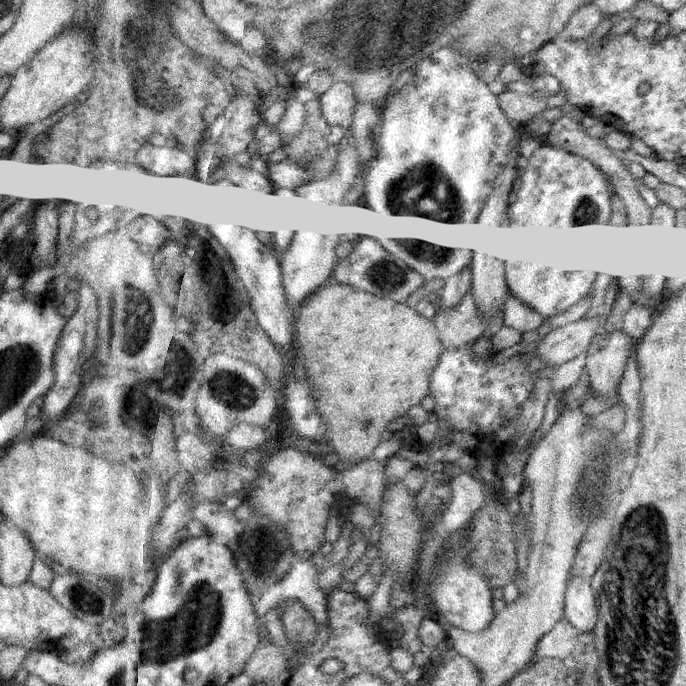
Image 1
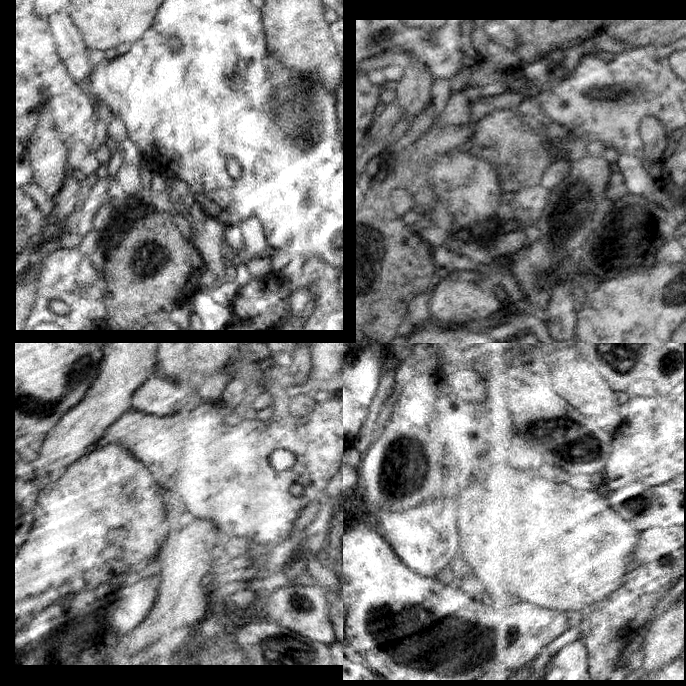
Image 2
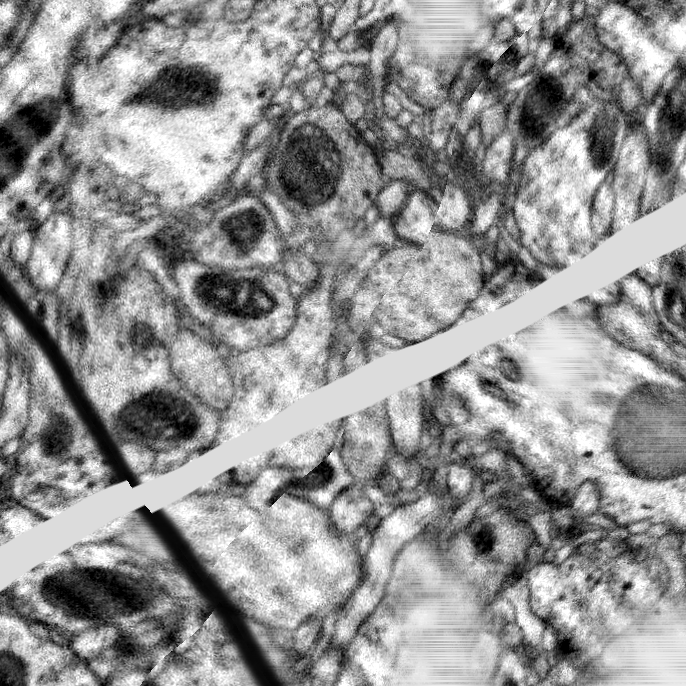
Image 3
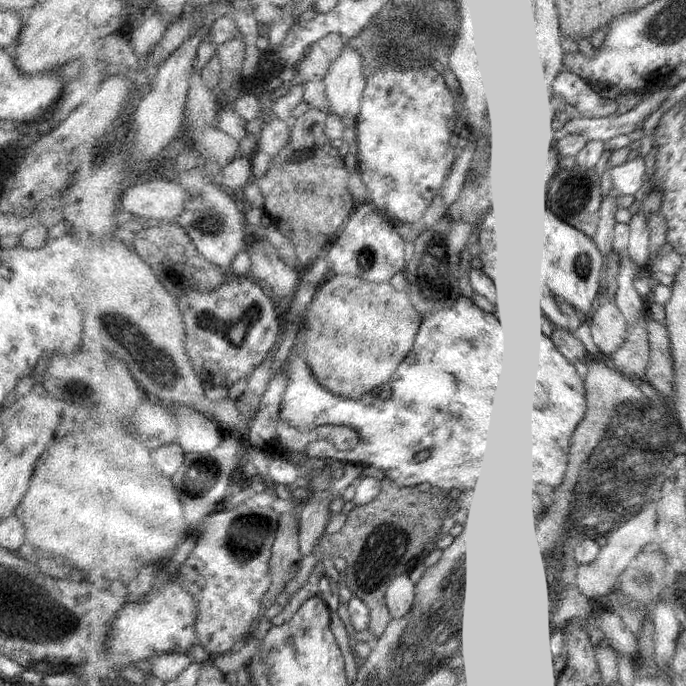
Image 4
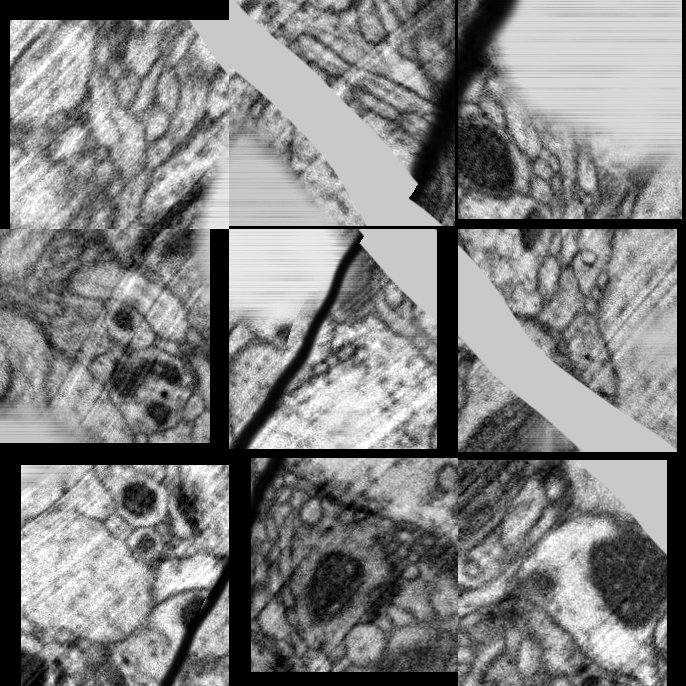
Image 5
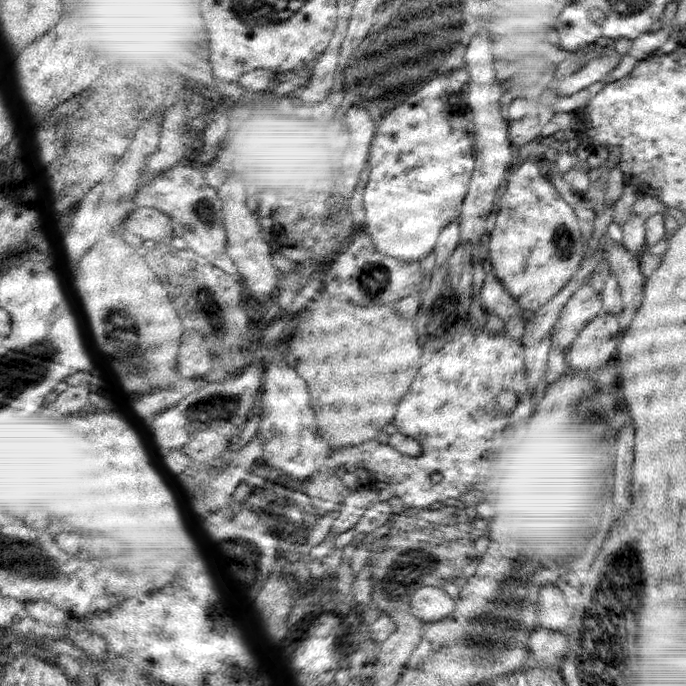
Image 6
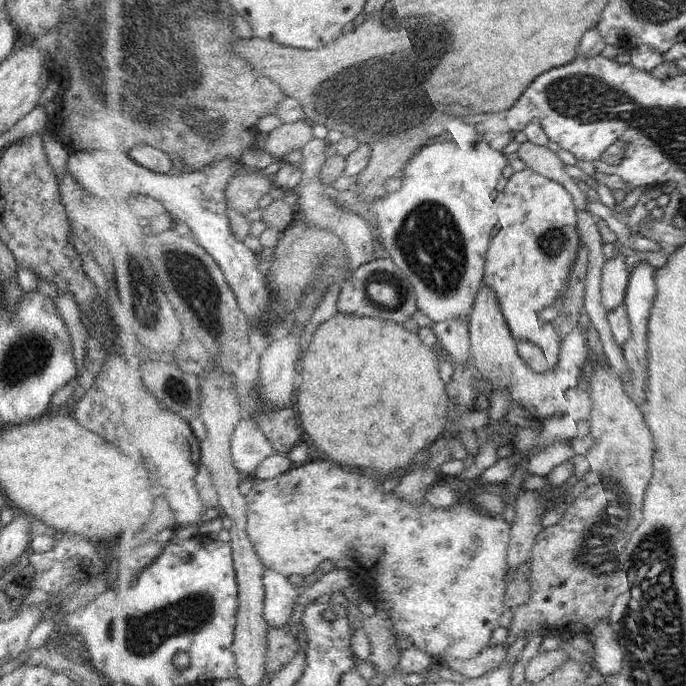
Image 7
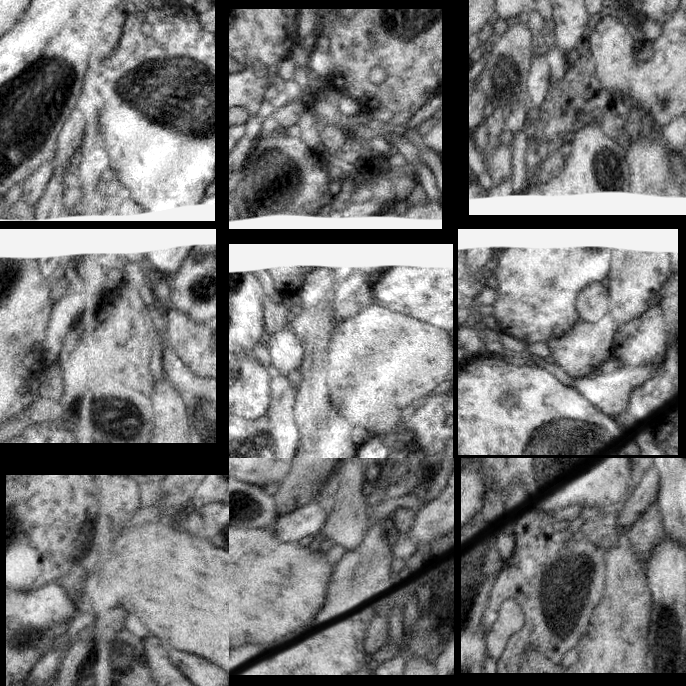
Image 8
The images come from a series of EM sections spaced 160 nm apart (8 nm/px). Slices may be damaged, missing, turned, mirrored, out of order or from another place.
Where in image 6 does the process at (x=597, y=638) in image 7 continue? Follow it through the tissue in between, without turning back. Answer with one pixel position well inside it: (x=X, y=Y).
(x=555, y=612)

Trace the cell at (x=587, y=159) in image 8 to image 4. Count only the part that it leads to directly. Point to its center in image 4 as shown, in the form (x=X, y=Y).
(x=561, y=269)

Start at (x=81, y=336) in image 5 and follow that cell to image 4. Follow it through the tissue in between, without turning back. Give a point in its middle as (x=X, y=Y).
(x=167, y=248)

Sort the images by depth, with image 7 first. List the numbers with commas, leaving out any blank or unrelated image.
7, 1, 6, 4, 5, 2, 3, 8

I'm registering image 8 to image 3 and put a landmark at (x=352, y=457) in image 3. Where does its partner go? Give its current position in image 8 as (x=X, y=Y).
(x=290, y=496)

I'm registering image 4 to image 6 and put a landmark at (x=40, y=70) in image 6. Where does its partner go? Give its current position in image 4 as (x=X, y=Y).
(x=27, y=49)

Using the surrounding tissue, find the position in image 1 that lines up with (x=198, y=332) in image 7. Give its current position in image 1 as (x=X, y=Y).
(x=192, y=302)

